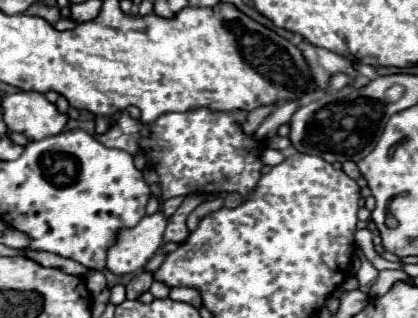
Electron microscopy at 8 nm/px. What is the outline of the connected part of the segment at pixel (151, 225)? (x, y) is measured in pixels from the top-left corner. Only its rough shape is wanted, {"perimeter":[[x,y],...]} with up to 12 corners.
{"perimeter":[[157,211],[119,229],[107,249],[115,275],[143,269],[161,247]]}

